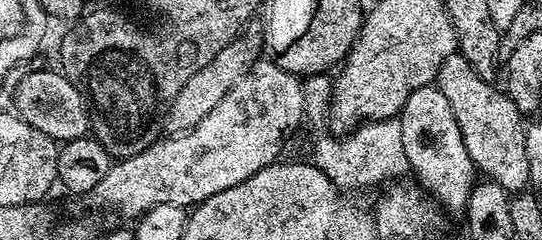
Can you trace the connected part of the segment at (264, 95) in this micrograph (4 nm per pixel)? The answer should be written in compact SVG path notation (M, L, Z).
M259 61L250 68L250 72L241 79L231 91L220 101L220 105L216 105L216 109L212 109L212 113L208 113L208 117L204 117L204 121L200 121L200 125L196 125L190 131L178 133L173 136L171 143L155 142L147 151L141 151L139 155L133 155L127 159L117 160L111 166L108 173L104 173L104 181L100 181L100 185L96 185L96 189L92 193L92 199L95 199L102 207L111 207L114 211L119 211L126 219L131 221L137 220L146 211L151 211L156 205L176 205L183 209L193 208L195 205L202 203L208 197L212 197L216 193L220 193L224 189L232 189L232 185L240 185L240 181L244 181L248 177L255 175L260 169L264 169L269 163L275 162L279 158L278 155L282 151L282 142L286 139L286 134L297 125L303 122L305 109L304 105L304 89L302 88L302 79L299 76L288 73L284 69L280 69L280 65L276 65L272 61Z

